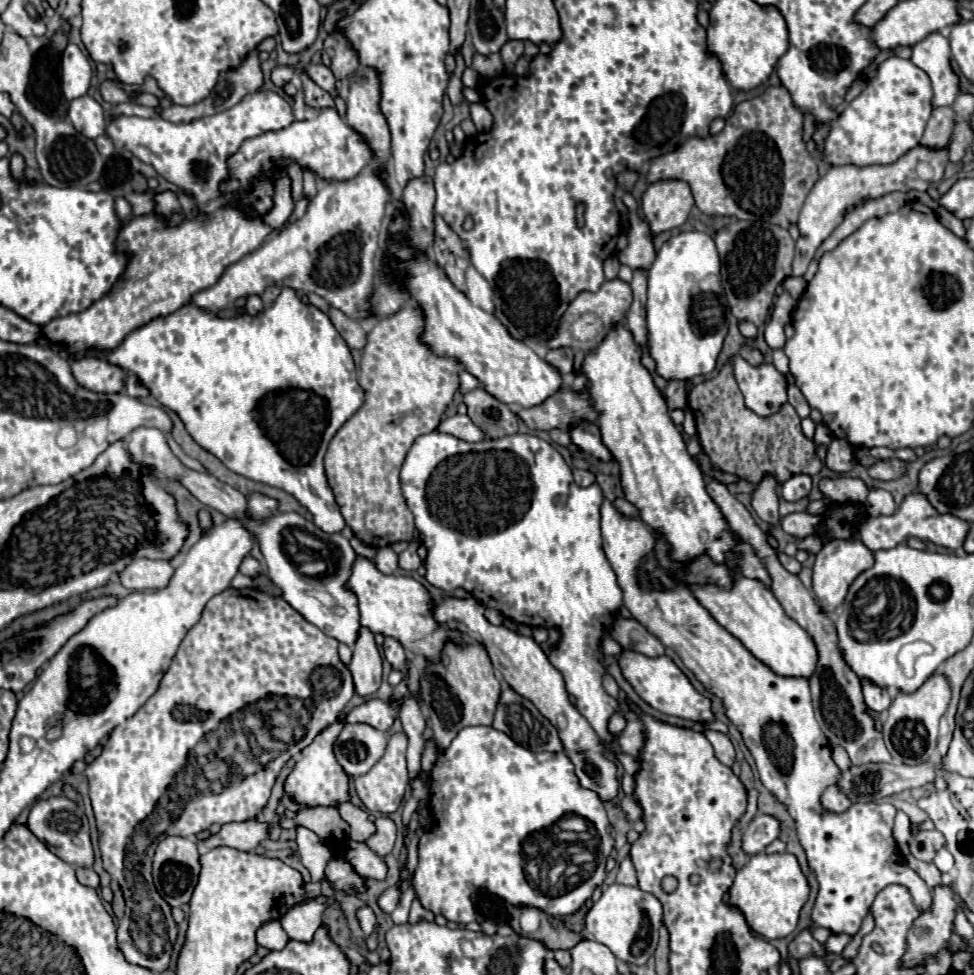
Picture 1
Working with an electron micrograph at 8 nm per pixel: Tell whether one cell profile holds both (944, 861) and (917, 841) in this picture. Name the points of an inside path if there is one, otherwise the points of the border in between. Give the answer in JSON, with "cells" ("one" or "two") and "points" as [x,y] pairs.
{"cells":"two","points":[[933,862],[933,859],[935,858],[935,855],[940,851],[940,848],[945,847]]}

